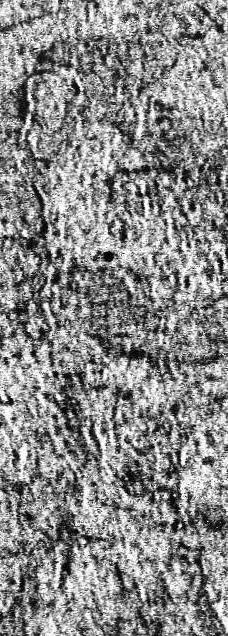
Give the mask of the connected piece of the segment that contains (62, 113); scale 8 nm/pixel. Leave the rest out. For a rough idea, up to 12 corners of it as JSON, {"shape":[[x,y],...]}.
{"shape":[[51,71],[25,77],[25,109],[41,131],[83,119],[87,97]]}

